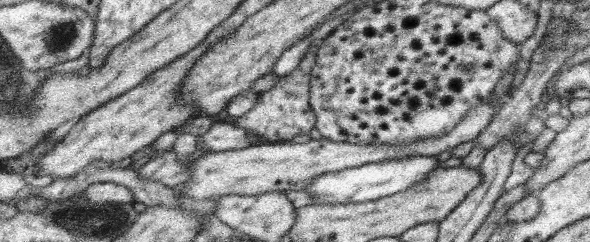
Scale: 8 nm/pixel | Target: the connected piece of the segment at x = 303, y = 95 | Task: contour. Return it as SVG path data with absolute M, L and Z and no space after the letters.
M308 49L299 66L291 73L279 77L272 89L260 93L254 108L243 116L237 117L234 125L250 130L260 143L290 142L296 135L309 135L316 123L309 102L309 77L314 60L315 50Z

